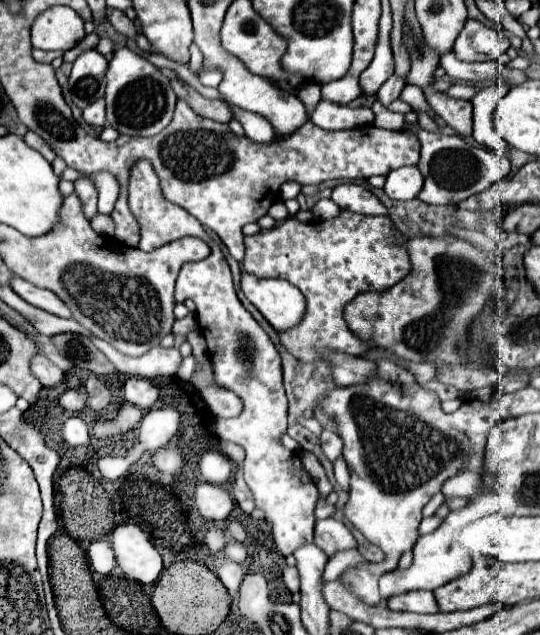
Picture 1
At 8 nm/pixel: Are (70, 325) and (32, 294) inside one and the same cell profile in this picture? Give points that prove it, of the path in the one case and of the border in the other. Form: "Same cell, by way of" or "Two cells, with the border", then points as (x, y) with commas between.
Two cells, with the border (10, 286), (27, 303), (40, 307), (42, 310), (53, 313), (53, 315), (72, 318)

